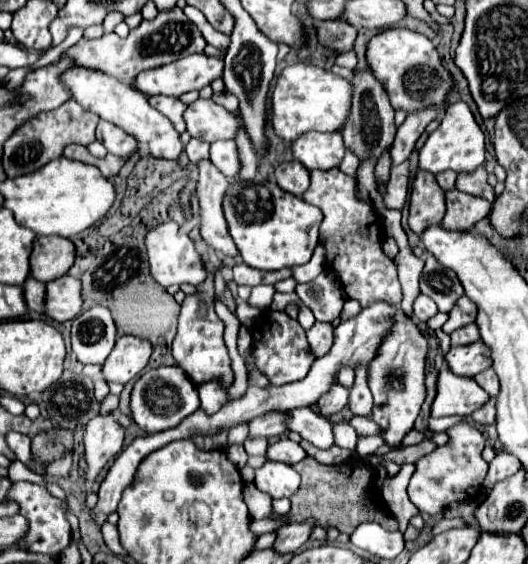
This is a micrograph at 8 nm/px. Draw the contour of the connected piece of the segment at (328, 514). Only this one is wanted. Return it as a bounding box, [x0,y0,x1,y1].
[289,456,397,534]

